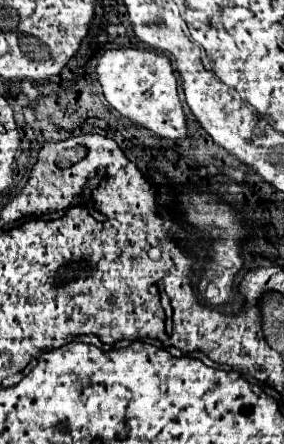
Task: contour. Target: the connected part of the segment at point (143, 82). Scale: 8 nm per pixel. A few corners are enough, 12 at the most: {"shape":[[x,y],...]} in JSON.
{"shape":[[106,51],[98,79],[120,115],[158,137],[188,135],[166,55]]}

